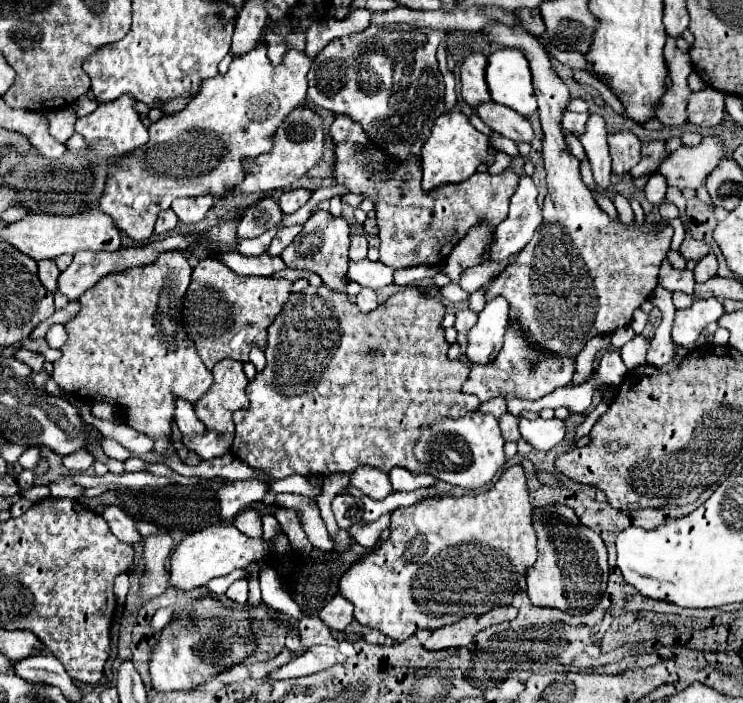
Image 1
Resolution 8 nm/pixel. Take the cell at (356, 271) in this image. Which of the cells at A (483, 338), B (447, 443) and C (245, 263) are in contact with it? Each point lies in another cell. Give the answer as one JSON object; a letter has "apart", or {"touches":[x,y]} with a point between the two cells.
{"A":"apart","B":"apart","C":"apart"}

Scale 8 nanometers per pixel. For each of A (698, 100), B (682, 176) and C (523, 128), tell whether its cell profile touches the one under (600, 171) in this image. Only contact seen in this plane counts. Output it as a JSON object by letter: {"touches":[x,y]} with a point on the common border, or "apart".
{"A":"apart","B":"apart","C":"apart"}

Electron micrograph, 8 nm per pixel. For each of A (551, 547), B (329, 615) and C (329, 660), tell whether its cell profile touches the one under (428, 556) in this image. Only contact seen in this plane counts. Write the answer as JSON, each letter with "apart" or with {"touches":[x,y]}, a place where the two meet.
{"A":{"touches":[536,551]},"B":{"touches":[351,602]},"C":"apart"}

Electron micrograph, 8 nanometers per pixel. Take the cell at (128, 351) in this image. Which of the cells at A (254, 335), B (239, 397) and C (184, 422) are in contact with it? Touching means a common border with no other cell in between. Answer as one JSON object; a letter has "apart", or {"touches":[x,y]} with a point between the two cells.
{"A":{"touches":[183,325]},"B":{"touches":[208,388]},"C":{"touches":[180,397]}}

